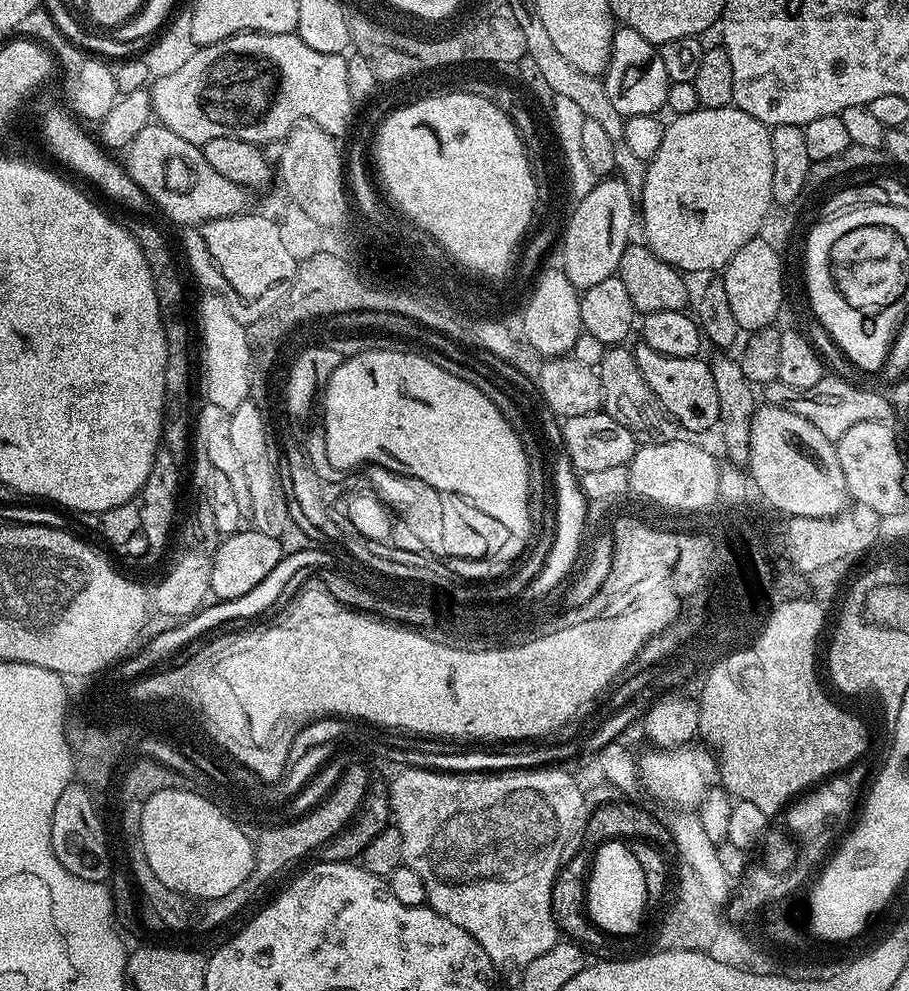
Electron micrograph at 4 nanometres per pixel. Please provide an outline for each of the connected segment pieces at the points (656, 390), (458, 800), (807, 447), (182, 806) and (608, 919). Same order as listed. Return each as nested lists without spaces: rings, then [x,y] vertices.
[[[637,343],[634,355],[638,362],[638,370],[642,370],[642,378],[646,378],[646,386],[662,402],[668,415],[676,421],[681,429],[688,432],[708,432],[720,423],[720,403],[718,389],[714,386],[714,374],[709,361],[704,358],[670,358],[666,354],[658,354],[658,350],[650,350],[646,343]]]
[[[543,766],[526,768],[523,770],[497,771],[495,774],[461,774],[459,772],[439,772],[424,768],[401,767],[400,772],[390,783],[388,797],[392,803],[394,826],[402,834],[403,867],[414,870],[424,883],[428,895],[427,907],[440,912],[442,918],[450,918],[454,926],[462,926],[486,950],[492,959],[493,969],[504,972],[519,973],[534,958],[546,954],[558,943],[558,929],[552,917],[550,906],[550,890],[554,886],[554,878],[558,874],[561,864],[566,859],[564,851],[572,839],[577,842],[584,839],[584,827],[588,825],[590,806],[584,802],[584,796],[574,788],[574,780],[570,773],[563,772],[560,766]]]
[[[767,402],[761,403],[754,415],[752,415],[752,425],[750,426],[750,452],[752,454],[752,467],[755,469],[756,480],[760,483],[760,488],[767,493],[768,499],[775,501],[780,508],[787,508],[792,512],[803,512],[804,515],[814,517],[816,519],[826,519],[832,516],[839,516],[845,511],[844,500],[849,499],[848,487],[846,486],[846,478],[842,478],[842,466],[838,466],[838,454],[833,441],[826,438],[826,434],[822,434],[822,430],[818,430],[818,426],[814,426],[814,422],[810,422],[806,418],[802,418],[802,414],[794,414],[787,406],[777,406]]]
[[[184,786],[163,788],[158,794],[150,794],[140,815],[139,842],[150,870],[158,874],[158,882],[185,897],[200,900],[230,894],[230,890],[238,890],[242,882],[254,876],[246,869],[252,856],[245,851],[236,828],[220,817],[217,807],[205,796],[187,792]]]
[[[607,840],[599,845],[595,852],[596,856],[591,857],[592,869],[588,872],[588,916],[593,924],[609,937],[628,936],[631,932],[639,930],[640,923],[644,920],[644,903],[649,903],[650,900],[642,866],[638,866],[638,858],[634,858],[631,847],[622,840]]]

